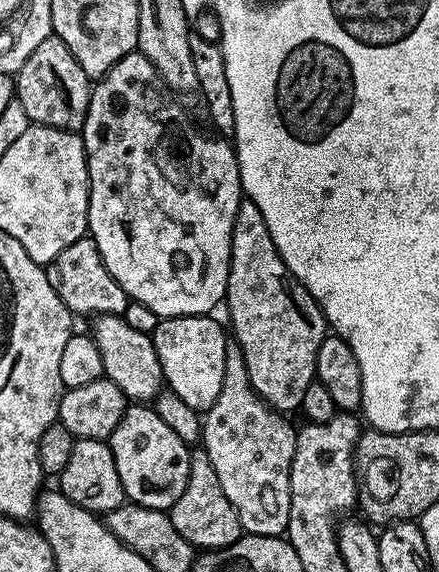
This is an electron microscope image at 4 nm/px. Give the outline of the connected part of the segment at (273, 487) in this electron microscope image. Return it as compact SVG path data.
M238 345L227 348L225 357L225 381L221 381L221 393L217 401L202 416L202 450L206 451L229 505L237 509L244 532L249 535L282 536L289 525L289 505L291 504L291 466L295 452L296 424L291 424L286 414L269 406L253 389L249 373L245 369L245 359Z

